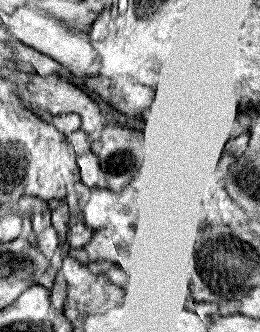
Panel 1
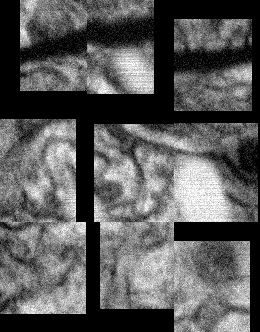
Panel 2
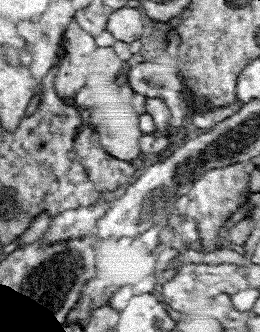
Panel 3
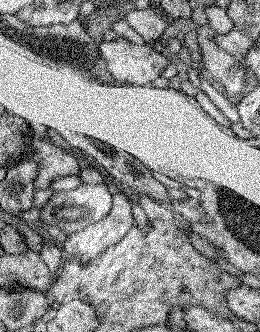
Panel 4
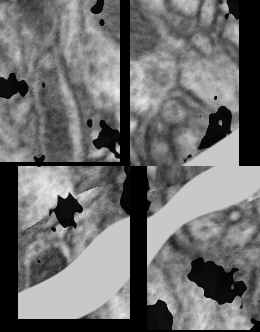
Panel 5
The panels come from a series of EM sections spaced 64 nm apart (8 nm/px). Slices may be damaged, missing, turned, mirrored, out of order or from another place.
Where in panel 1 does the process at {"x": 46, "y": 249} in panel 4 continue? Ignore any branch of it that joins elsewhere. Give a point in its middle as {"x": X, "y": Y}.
{"x": 80, "y": 235}

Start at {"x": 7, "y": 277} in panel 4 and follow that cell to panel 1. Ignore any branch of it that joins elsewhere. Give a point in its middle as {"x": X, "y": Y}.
{"x": 84, "y": 294}

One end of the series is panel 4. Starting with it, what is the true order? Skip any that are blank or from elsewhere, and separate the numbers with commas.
4, 3, 2, 5, 1

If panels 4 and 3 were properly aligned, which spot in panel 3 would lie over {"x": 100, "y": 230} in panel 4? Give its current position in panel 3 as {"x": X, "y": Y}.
{"x": 97, "y": 143}

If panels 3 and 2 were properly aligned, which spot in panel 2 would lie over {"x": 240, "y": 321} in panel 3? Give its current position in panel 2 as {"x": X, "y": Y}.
{"x": 195, "y": 38}

